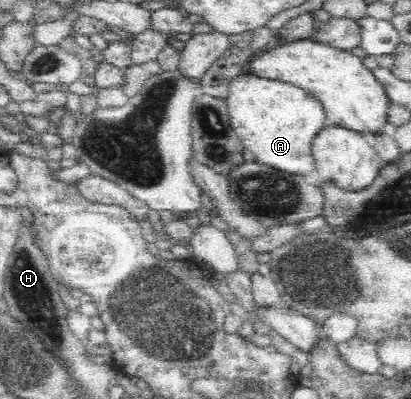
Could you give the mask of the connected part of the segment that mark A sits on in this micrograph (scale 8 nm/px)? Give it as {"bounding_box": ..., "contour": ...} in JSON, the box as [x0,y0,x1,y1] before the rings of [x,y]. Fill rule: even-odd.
{"bounding_box":[225,72,326,175],"contour":[[[246,72],[232,79],[225,98],[230,124],[236,130],[245,149],[251,150],[258,163],[269,165],[294,175],[306,175],[315,169],[312,143],[321,129],[326,126],[324,107],[312,95],[288,83],[276,79],[258,77]]]}

